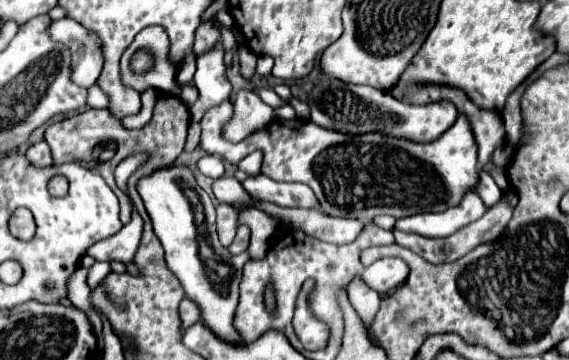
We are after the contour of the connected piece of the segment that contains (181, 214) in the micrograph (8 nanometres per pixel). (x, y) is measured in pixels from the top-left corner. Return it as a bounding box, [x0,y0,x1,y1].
[136,164,250,344]

